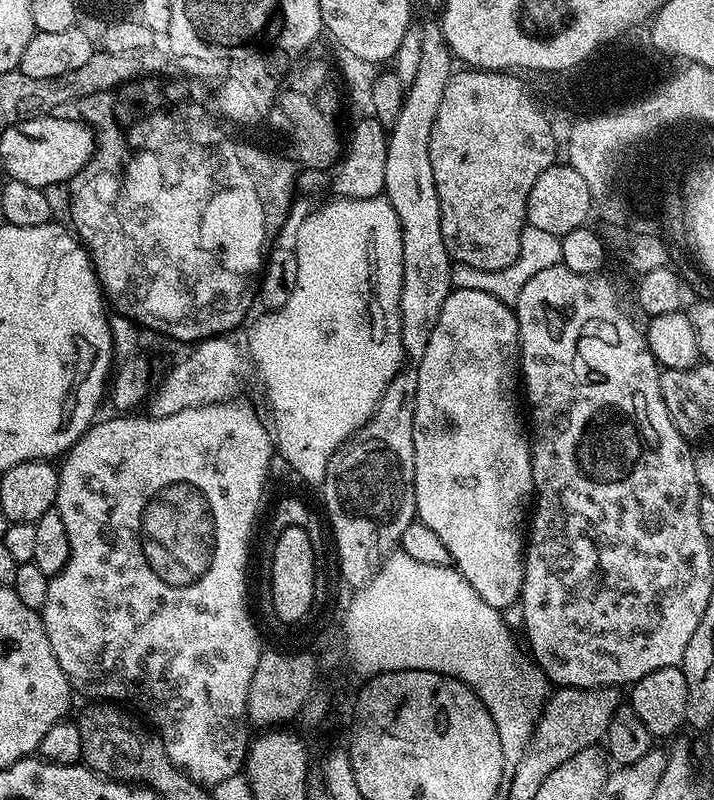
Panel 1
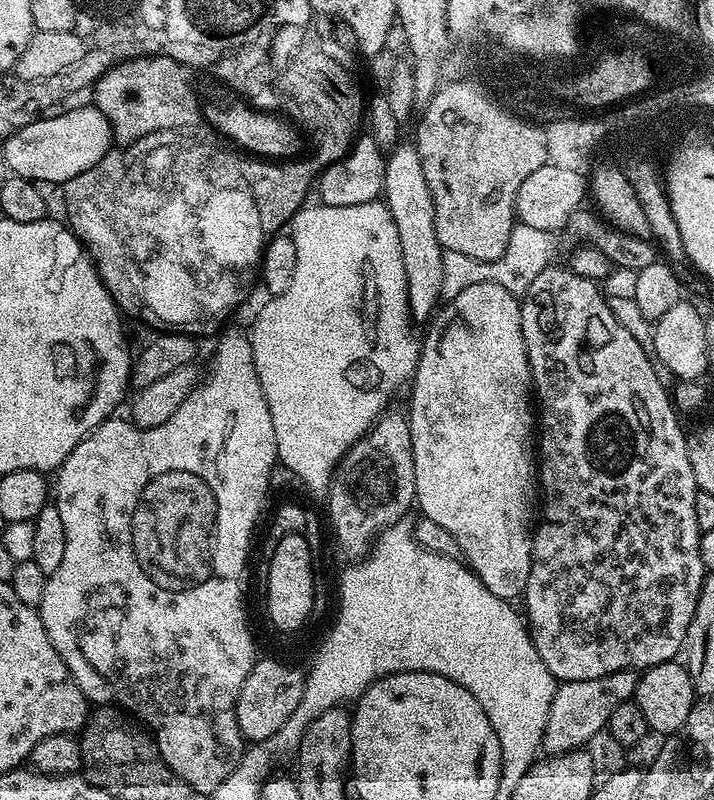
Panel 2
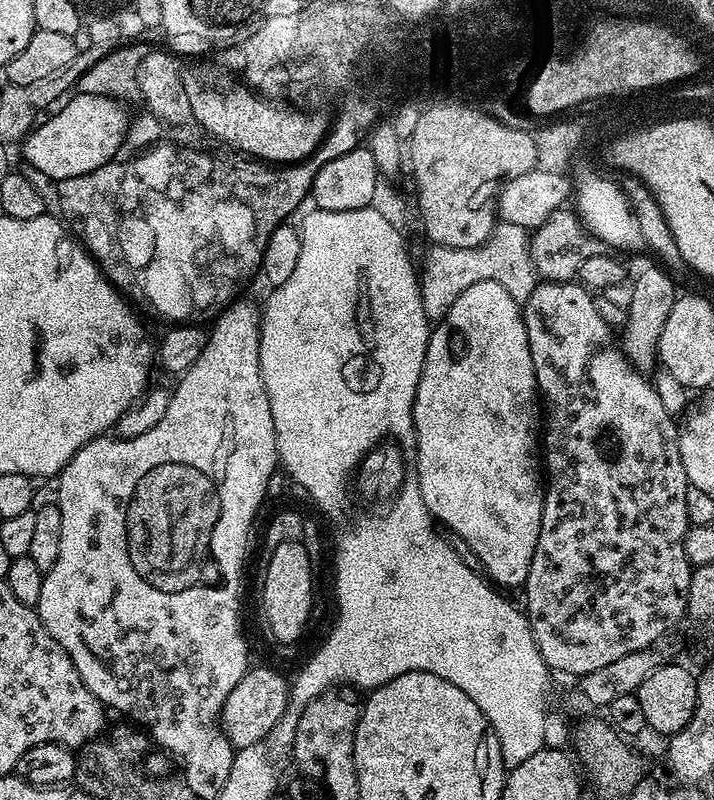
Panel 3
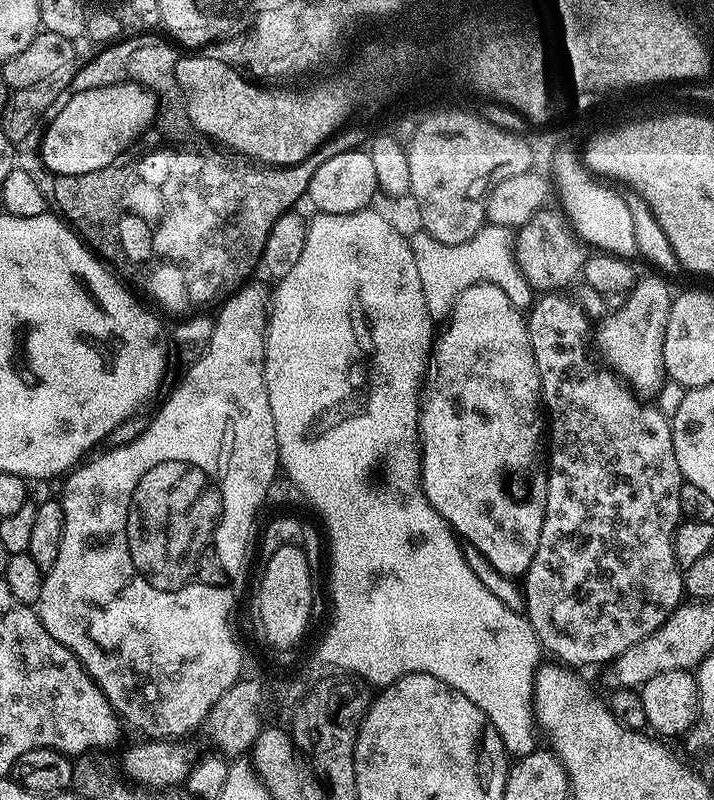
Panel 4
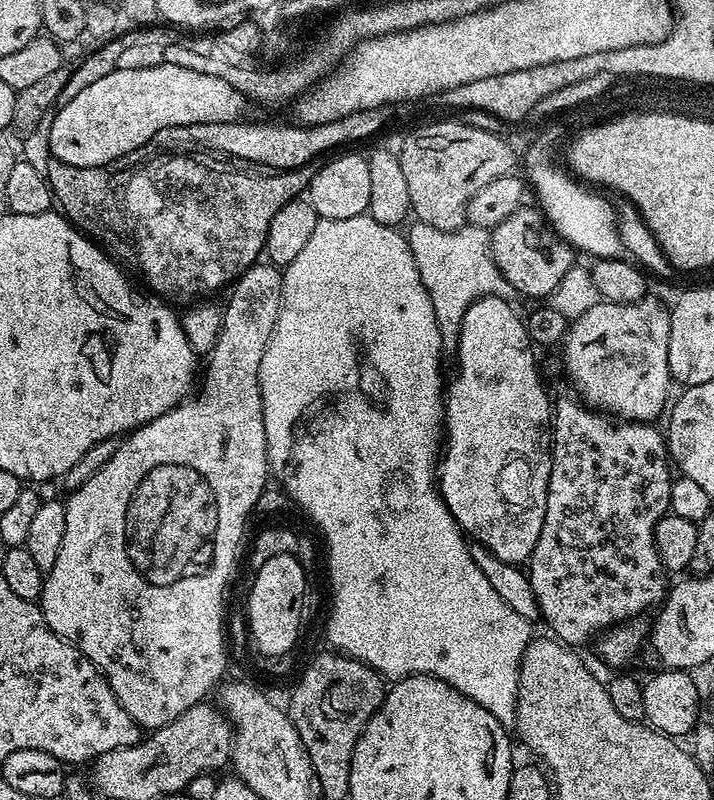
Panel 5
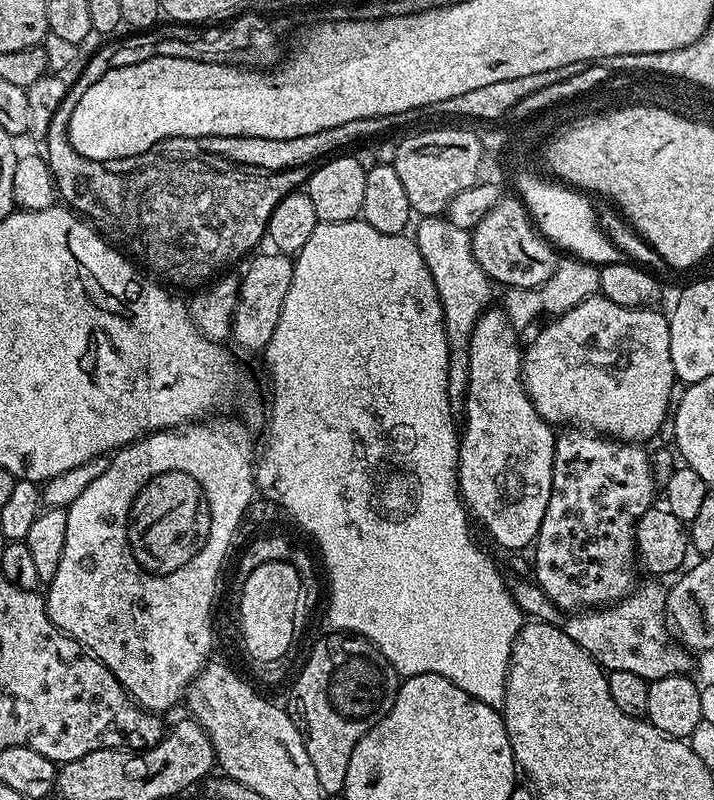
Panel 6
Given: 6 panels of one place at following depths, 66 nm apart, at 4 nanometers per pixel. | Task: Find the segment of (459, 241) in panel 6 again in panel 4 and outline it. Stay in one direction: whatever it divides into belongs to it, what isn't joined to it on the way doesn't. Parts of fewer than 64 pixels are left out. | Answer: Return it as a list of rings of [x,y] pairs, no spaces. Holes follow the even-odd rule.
[[[485,223],[478,234],[474,234],[474,238],[457,244],[438,242],[438,238],[428,232],[416,230],[410,236],[410,243],[414,263],[418,266],[418,278],[422,282],[422,294],[426,298],[426,310],[432,315],[433,321],[447,321],[460,295],[475,284],[498,286],[502,294],[513,298],[533,295],[533,288],[516,265],[513,233],[502,226]]]

